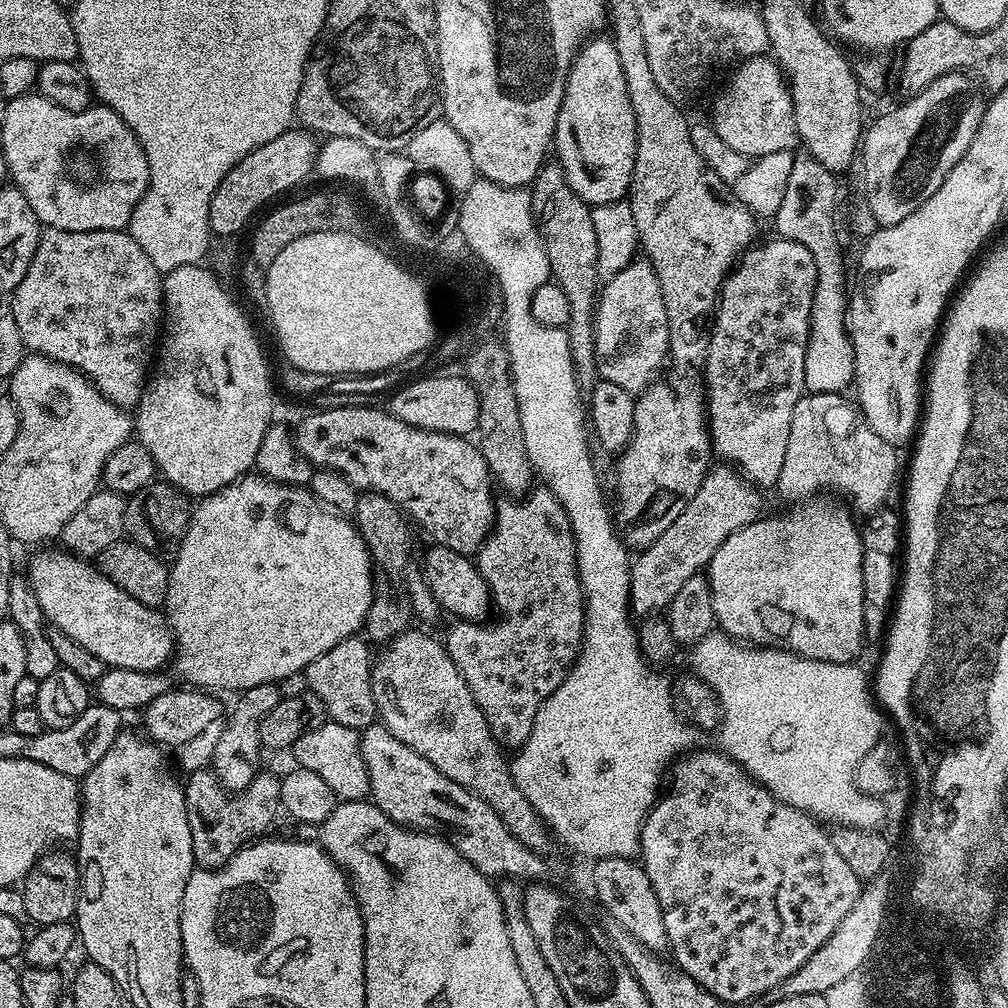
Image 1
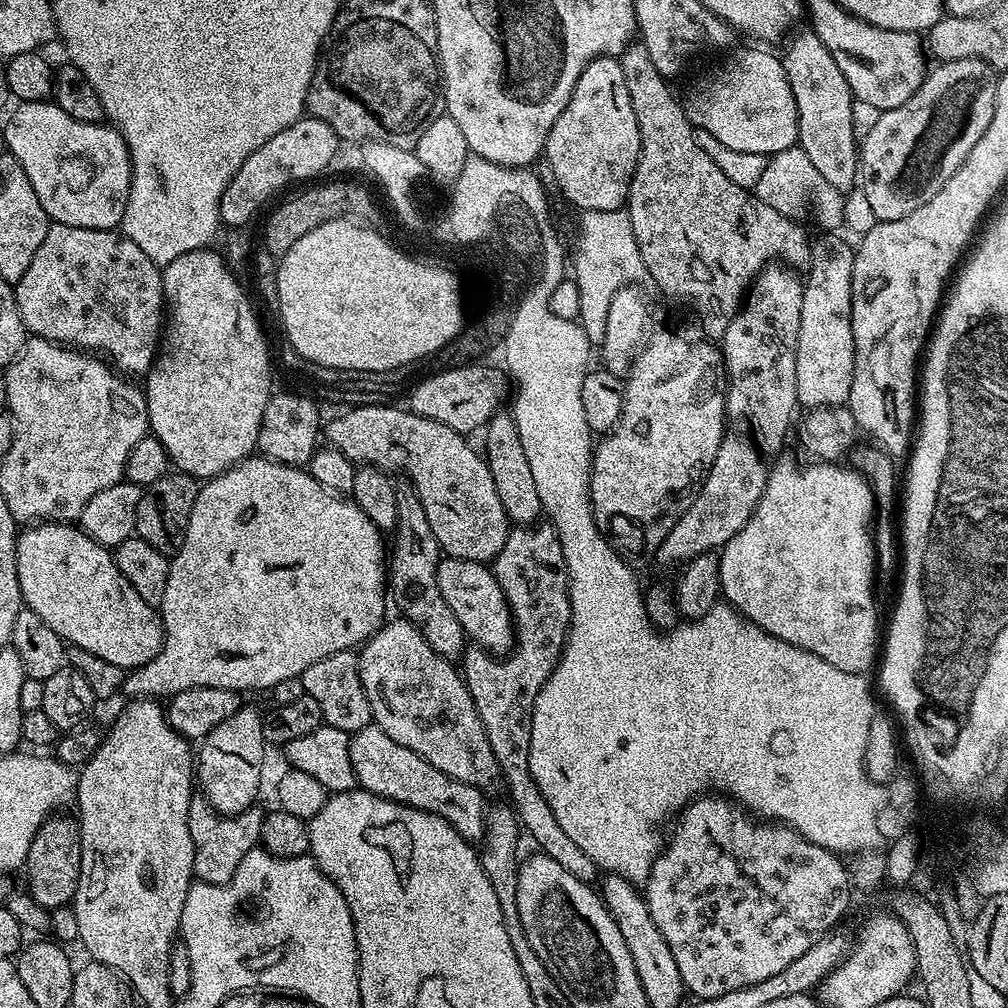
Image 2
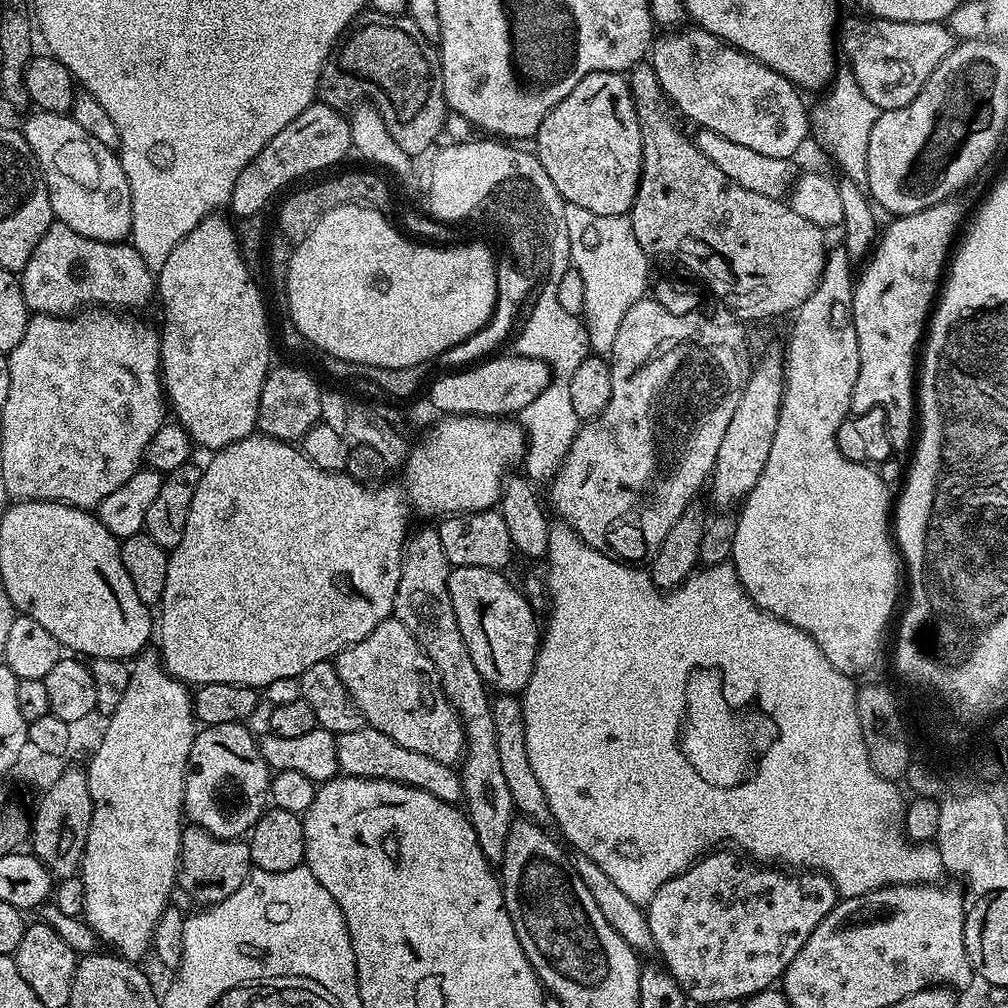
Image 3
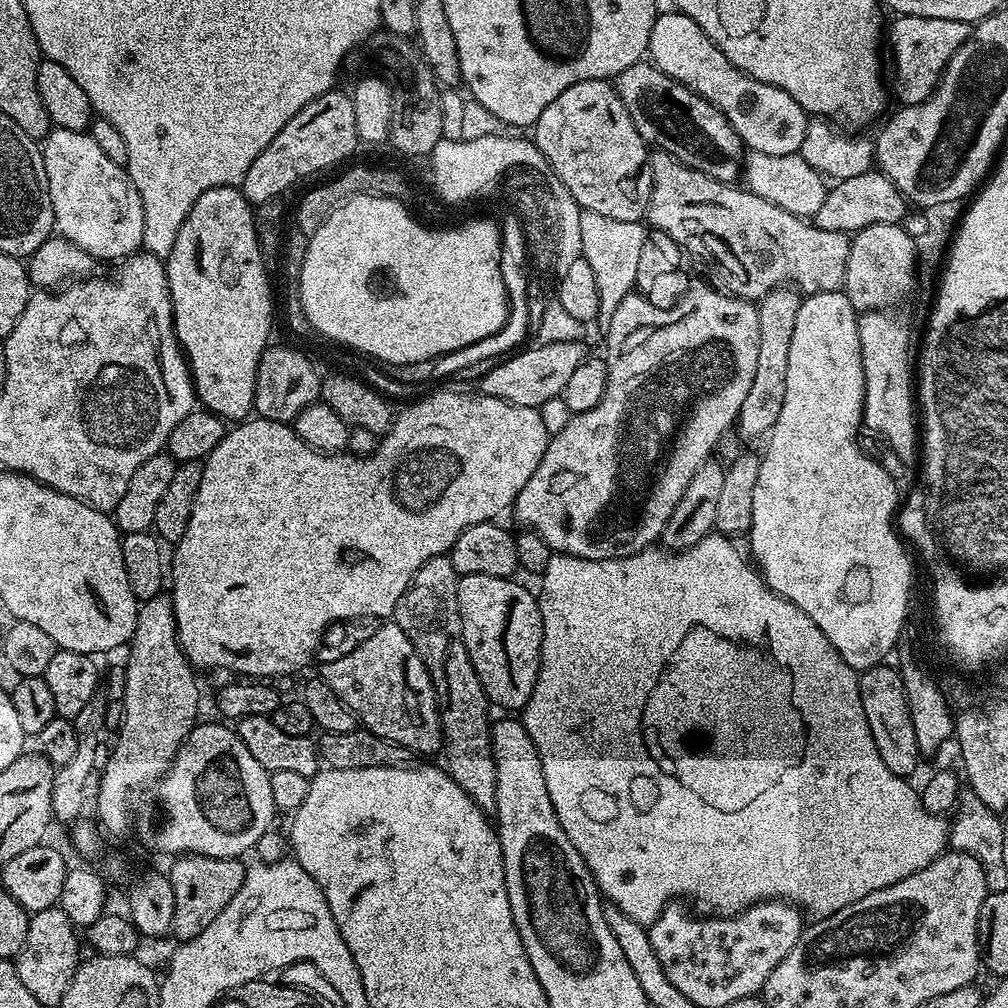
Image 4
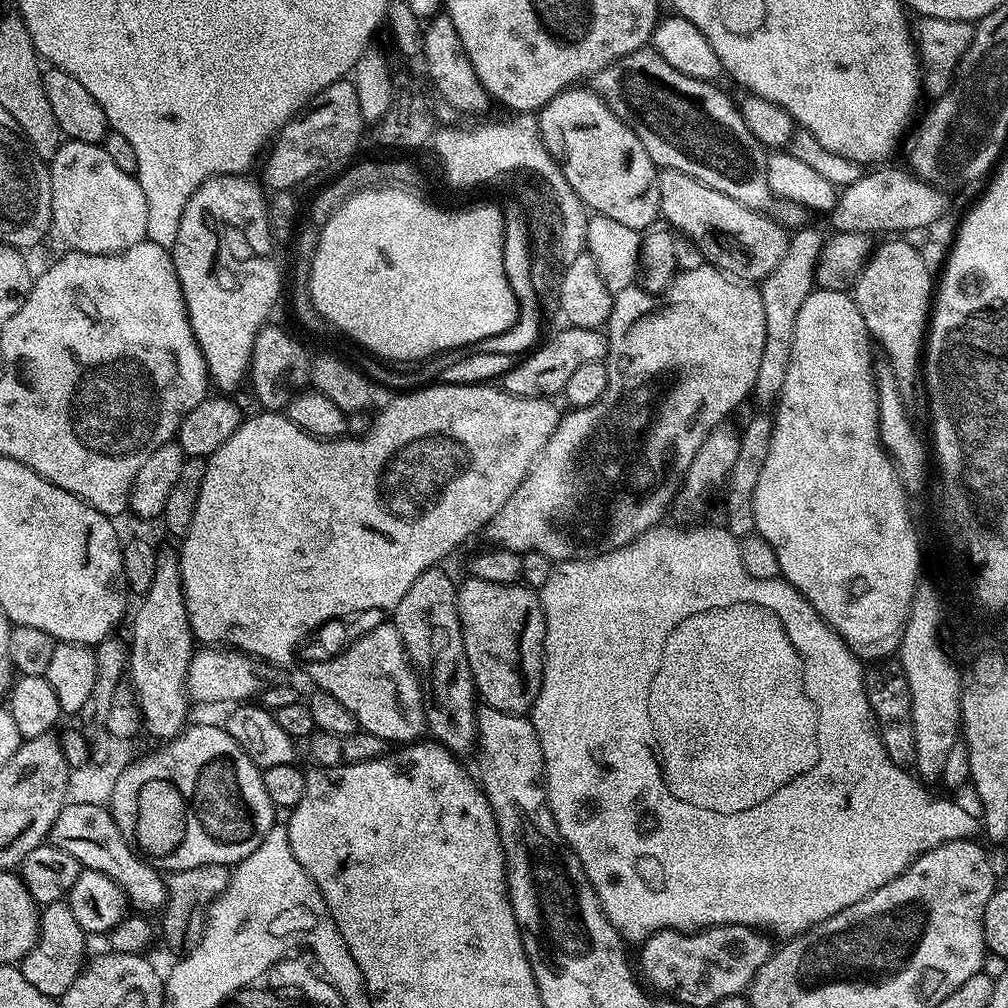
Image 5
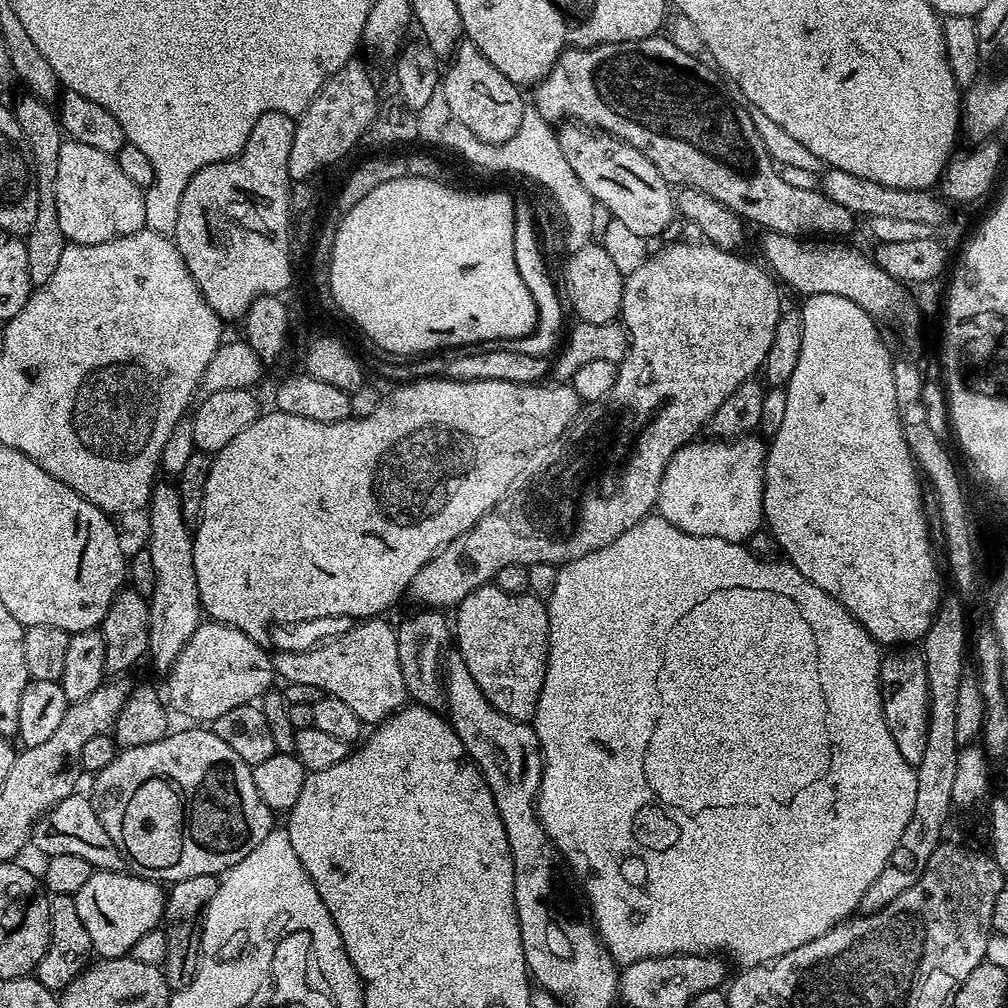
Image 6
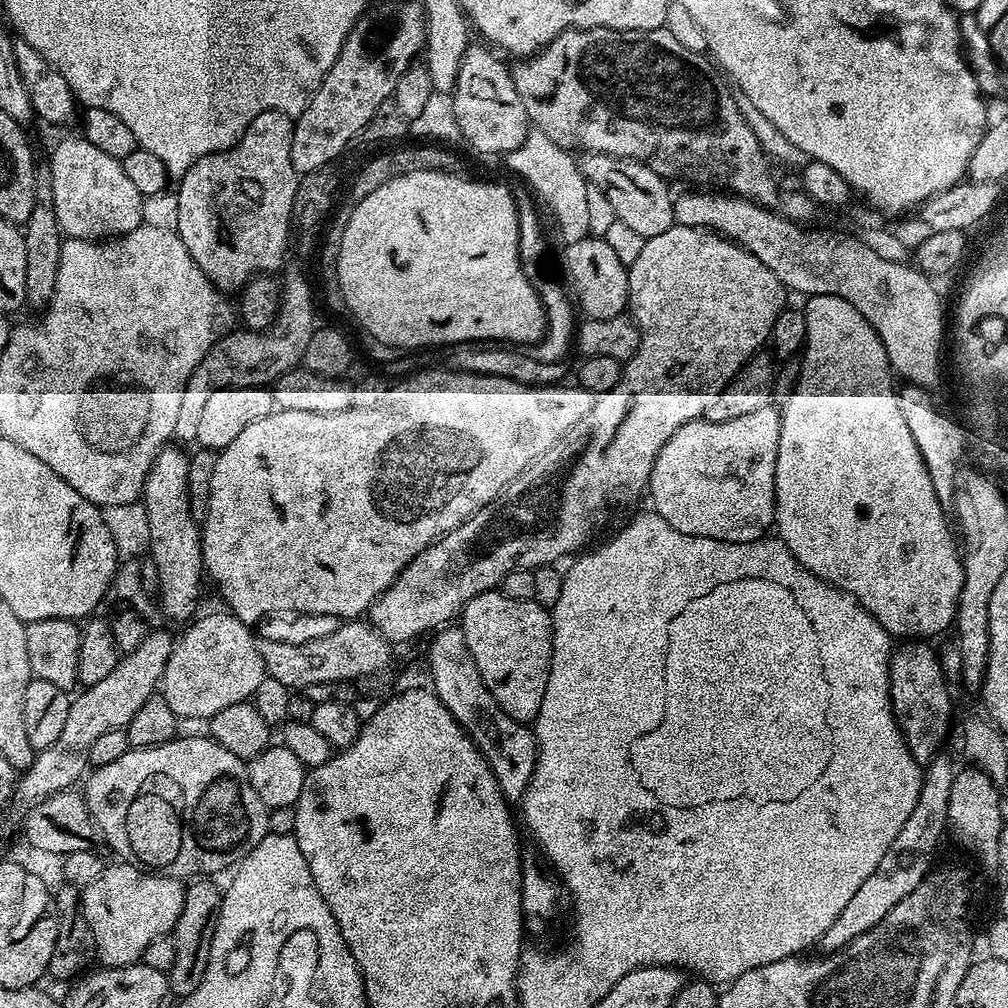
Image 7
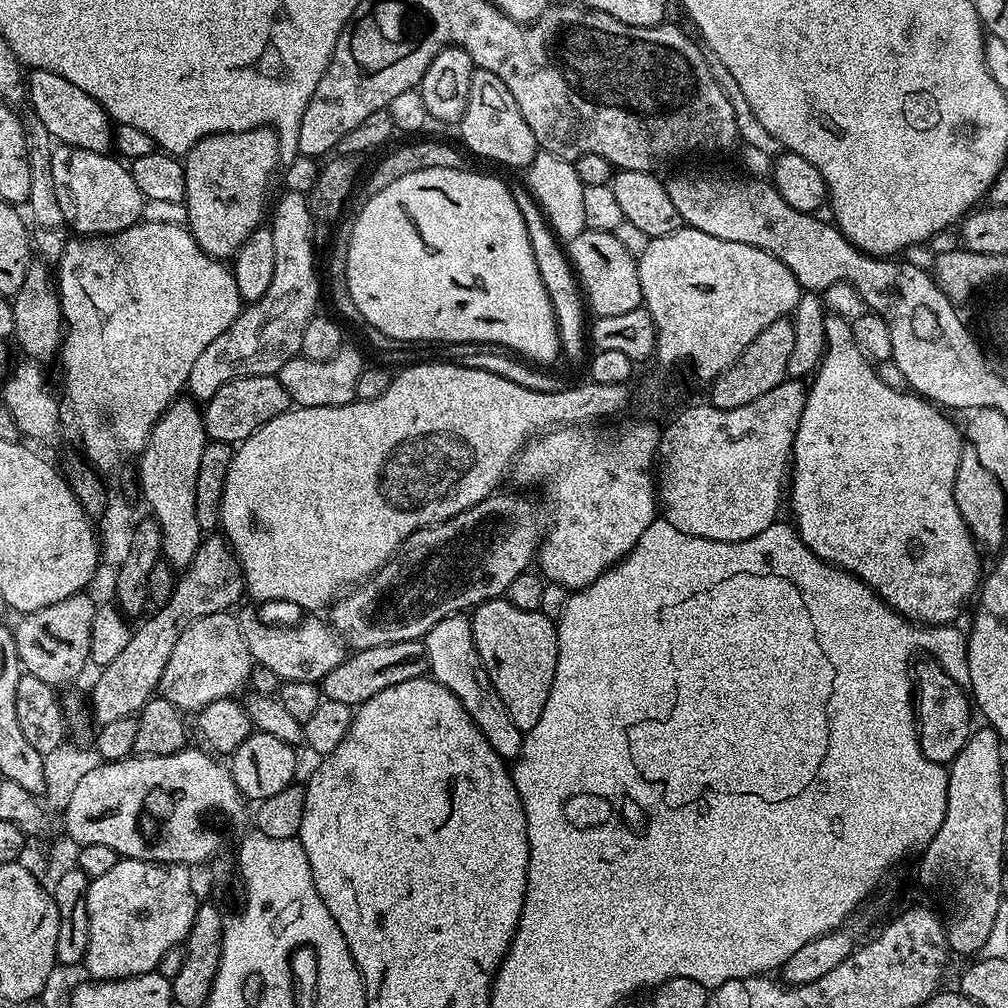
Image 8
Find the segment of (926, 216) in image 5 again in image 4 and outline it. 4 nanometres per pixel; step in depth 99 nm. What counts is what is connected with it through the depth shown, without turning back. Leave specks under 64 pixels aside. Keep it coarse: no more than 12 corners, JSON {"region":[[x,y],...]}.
{"region":[[879,170],[837,181],[812,218],[854,234],[899,224],[907,200]]}

